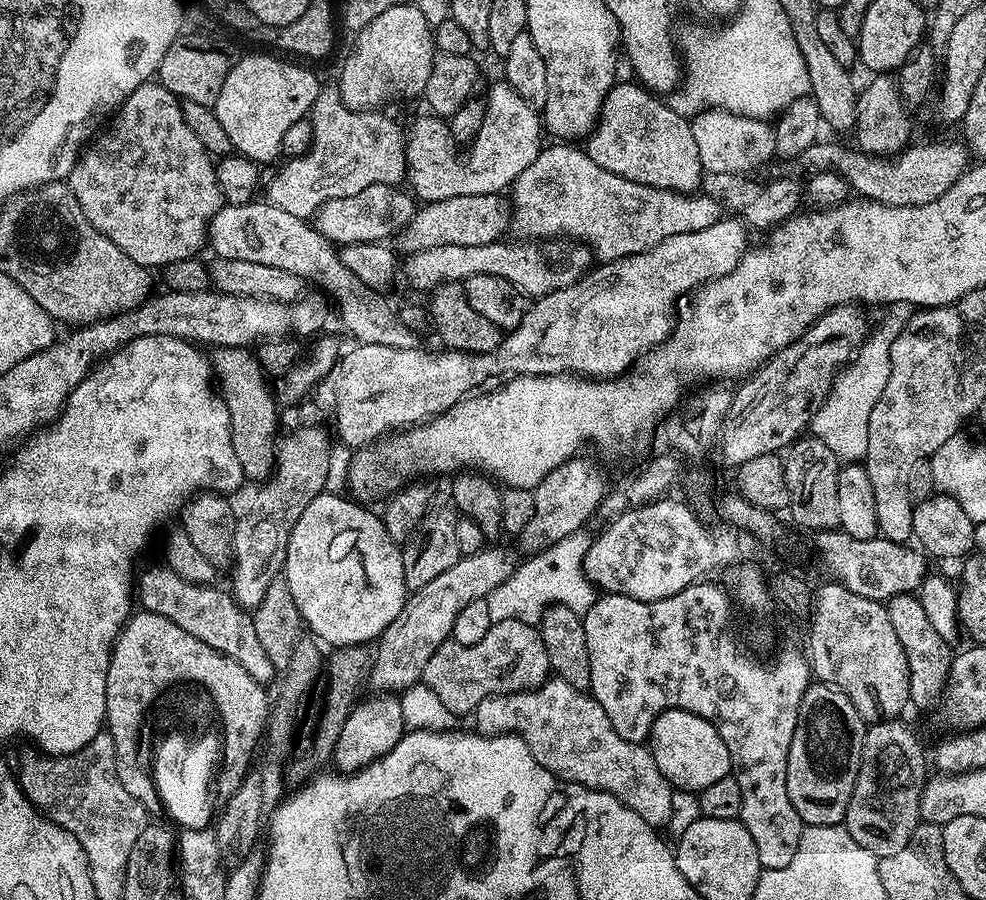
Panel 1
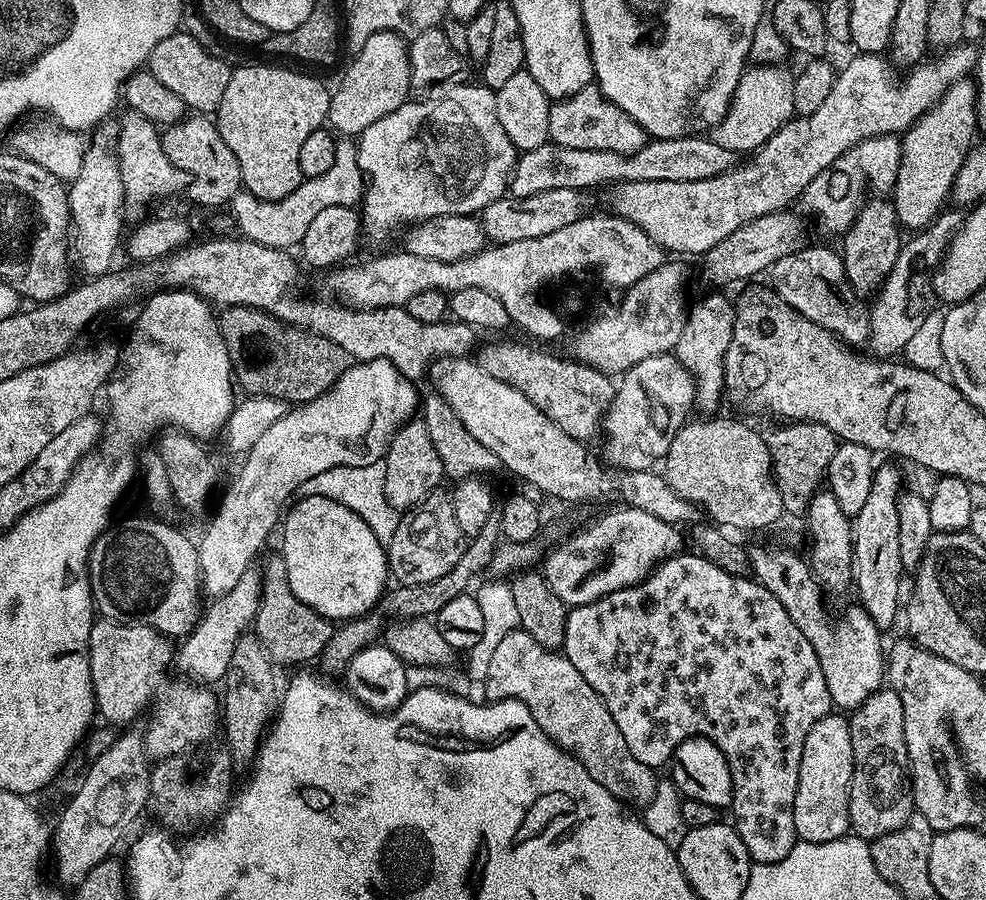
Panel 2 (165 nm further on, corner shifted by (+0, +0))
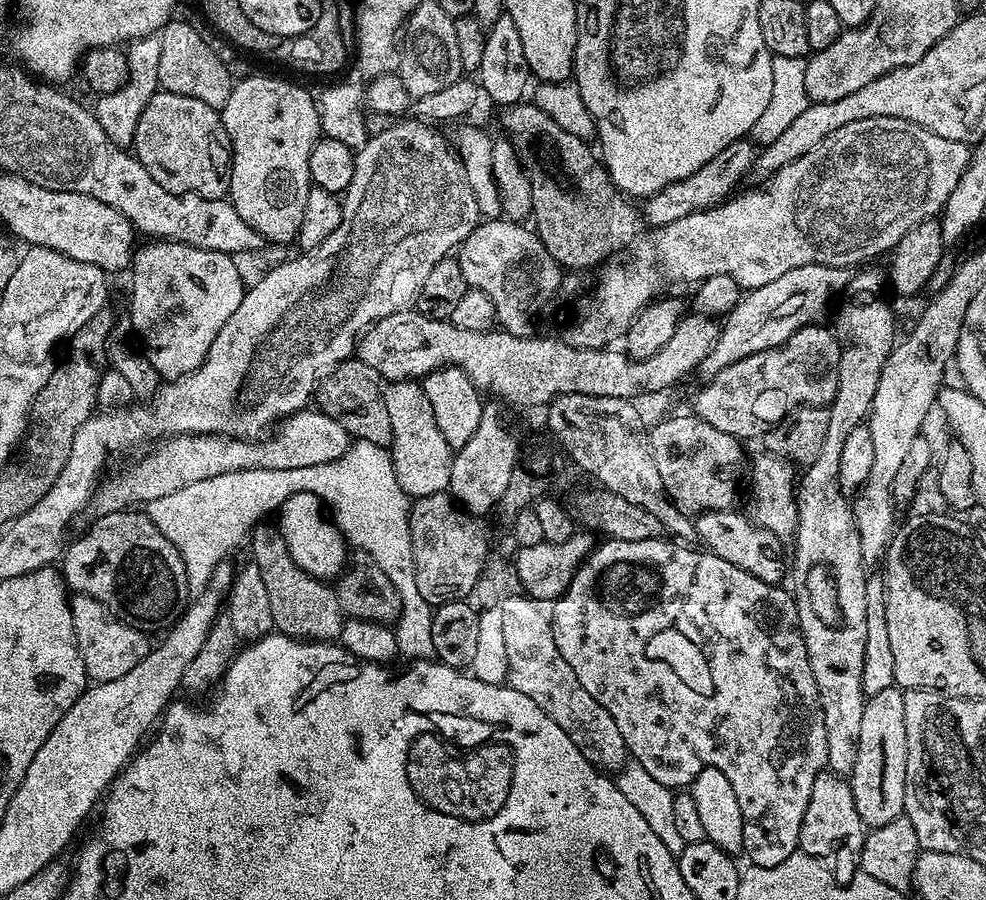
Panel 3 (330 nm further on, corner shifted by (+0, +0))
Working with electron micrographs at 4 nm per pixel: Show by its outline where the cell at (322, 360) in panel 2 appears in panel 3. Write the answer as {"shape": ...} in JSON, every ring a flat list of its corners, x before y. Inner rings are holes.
{"shape":[[353,358,339,364,329,376,319,381,314,397,319,411,325,412,338,426,348,431,349,437,366,442,374,442,378,446,388,448,392,443,390,430,390,414,386,414,384,390,386,381,374,370,374,366,366,366,358,358]]}

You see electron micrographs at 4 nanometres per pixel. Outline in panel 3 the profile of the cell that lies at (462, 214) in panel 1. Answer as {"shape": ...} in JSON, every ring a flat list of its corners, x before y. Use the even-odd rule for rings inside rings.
{"shape":[[745,138,734,141,730,146,726,146,726,150,714,154,714,158,710,158,710,162,706,162,706,166,694,170,694,174,690,174,690,178,682,178,647,197,643,201,644,208,642,206,643,219,647,223,649,220,649,225,659,226,670,222,678,222,680,218,686,218,688,214,701,212,724,203,741,187,741,185,739,186,740,179,748,171,750,173,753,171,757,155,757,149,751,139]]}

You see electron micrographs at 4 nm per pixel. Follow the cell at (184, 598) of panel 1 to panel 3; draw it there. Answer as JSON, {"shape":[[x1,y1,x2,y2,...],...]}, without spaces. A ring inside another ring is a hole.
{"shape":[[140,510,128,511,132,512,108,512,98,517,89,532,82,533,69,548,67,545,63,549,64,583,73,593,96,599,108,607,118,620,139,629,141,633,147,634,155,628,167,630,179,620,190,603,186,566,174,542,170,542,170,538,166,538,166,534,162,534,154,522,150,522,147,514]]}

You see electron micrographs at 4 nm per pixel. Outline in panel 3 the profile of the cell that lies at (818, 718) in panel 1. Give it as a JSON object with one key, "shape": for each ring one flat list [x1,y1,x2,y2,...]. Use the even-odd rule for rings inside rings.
{"shape":[[825,770,814,778,814,790,810,790,810,802,806,802,806,814,802,818,799,851,817,858,830,859,832,877,837,884,848,884,856,877,860,863,860,851,864,845,866,829,858,818,858,806,854,806,852,785,843,776]]}

